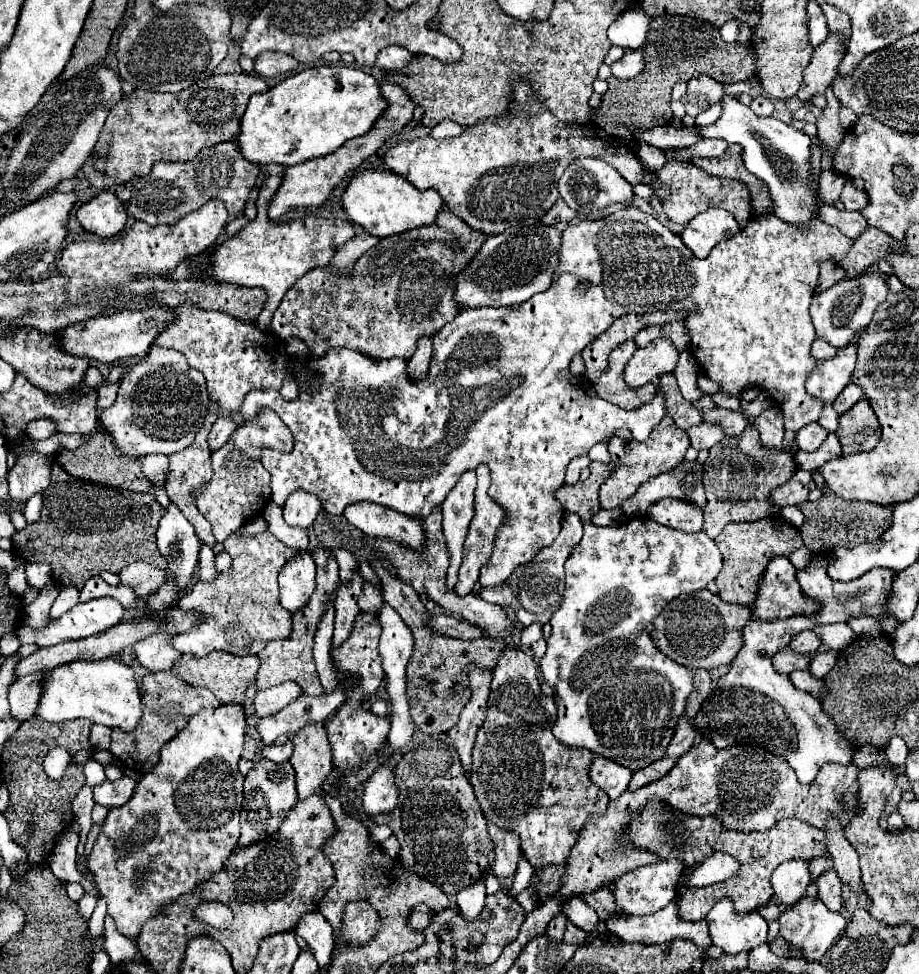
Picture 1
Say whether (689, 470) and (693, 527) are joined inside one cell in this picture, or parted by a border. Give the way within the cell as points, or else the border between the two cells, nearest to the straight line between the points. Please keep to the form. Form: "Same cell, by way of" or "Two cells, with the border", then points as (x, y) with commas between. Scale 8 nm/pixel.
Two cells, with the border (645, 515), (647, 509), (653, 506), (653, 503), (666, 498), (682, 499), (683, 501), (691, 502), (694, 506), (704, 508)

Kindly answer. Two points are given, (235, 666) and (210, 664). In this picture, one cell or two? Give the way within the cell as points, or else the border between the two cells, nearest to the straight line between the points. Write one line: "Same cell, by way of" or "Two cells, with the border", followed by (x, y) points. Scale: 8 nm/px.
Same cell, by way of (223, 668)

